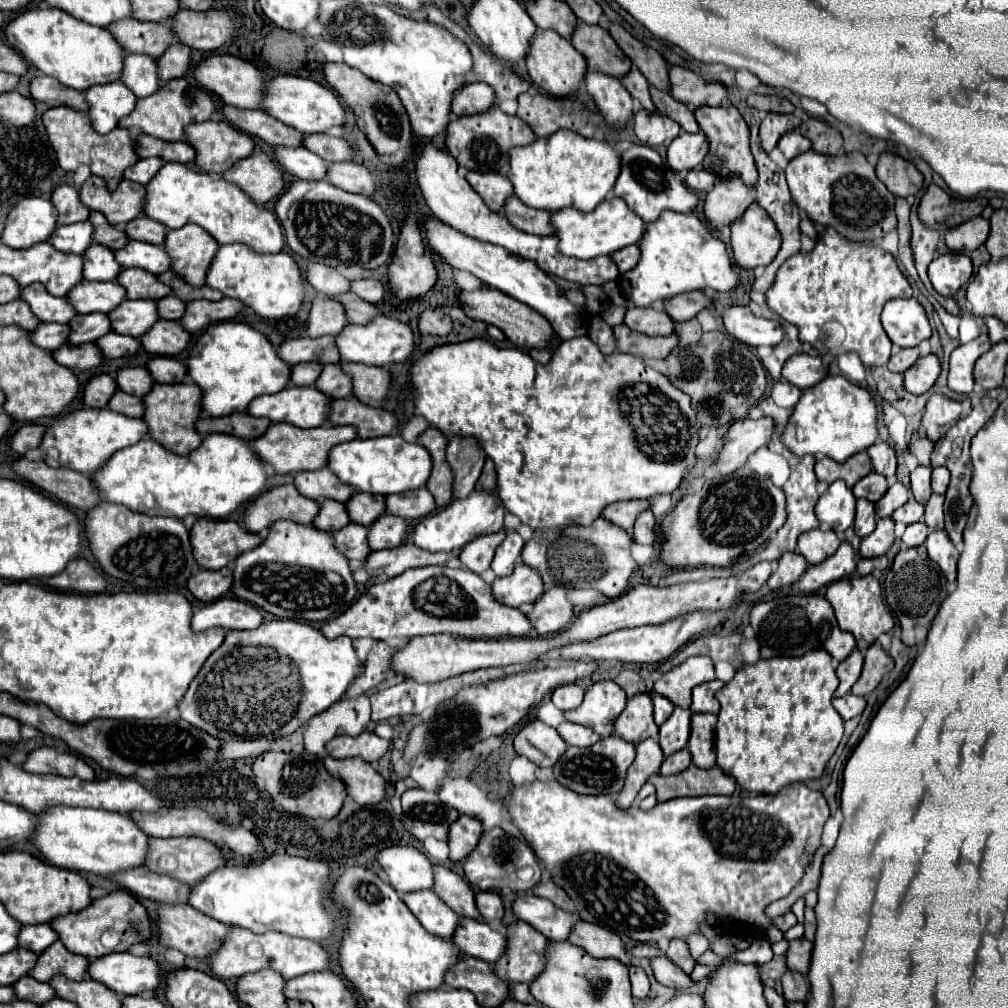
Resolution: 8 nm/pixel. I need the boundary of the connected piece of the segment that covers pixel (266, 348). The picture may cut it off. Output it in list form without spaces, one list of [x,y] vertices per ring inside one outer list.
[[[241,322],[209,326],[189,352],[189,376],[203,390],[203,410],[209,416],[247,412],[253,398],[281,392],[291,378],[291,366],[283,362],[273,344],[255,328]]]

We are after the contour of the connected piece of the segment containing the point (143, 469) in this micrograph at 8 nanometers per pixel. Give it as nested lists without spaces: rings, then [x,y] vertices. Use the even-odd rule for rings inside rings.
[[[207,434],[201,446],[187,456],[179,456],[157,440],[147,438],[113,454],[103,472],[95,472],[91,480],[109,502],[123,504],[141,514],[173,518],[195,514],[199,518],[225,520],[269,490],[267,464],[247,440],[231,434]]]

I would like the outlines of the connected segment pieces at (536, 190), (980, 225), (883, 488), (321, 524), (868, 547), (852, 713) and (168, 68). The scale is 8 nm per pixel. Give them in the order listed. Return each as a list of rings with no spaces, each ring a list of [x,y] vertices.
[[[557,130],[549,138],[537,138],[535,144],[511,150],[511,168],[507,172],[513,182],[515,196],[531,208],[557,212],[573,206],[591,212],[611,192],[621,174],[619,152],[607,140],[583,138],[571,130]]]
[[[983,216],[971,218],[945,232],[945,242],[953,252],[967,252],[979,248],[989,236],[989,220]]]
[[[871,472],[865,478],[861,478],[861,482],[857,482],[853,486],[853,494],[857,498],[865,498],[869,502],[877,502],[885,492],[887,492],[887,478],[883,474]]]
[[[323,500],[319,518],[315,518],[313,524],[315,524],[315,528],[325,530],[325,532],[337,532],[337,530],[345,528],[347,524],[351,524],[351,518],[349,518],[349,512],[343,502]]]
[[[879,518],[875,532],[861,540],[861,548],[859,548],[861,558],[877,558],[887,554],[887,550],[895,542],[893,530],[895,530],[895,522],[891,518]]]
[[[847,694],[847,696],[841,696],[841,698],[833,698],[833,706],[841,714],[843,720],[851,720],[851,718],[863,714],[863,710],[865,710],[865,698]]]
[[[175,42],[171,50],[167,50],[167,54],[163,54],[157,62],[159,62],[159,78],[163,78],[163,82],[183,78],[191,68],[191,48],[181,42]]]

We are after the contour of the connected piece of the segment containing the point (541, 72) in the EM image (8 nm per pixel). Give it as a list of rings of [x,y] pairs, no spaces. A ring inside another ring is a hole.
[[[537,30],[533,34],[533,38],[529,40],[525,64],[527,64],[531,80],[551,96],[575,94],[579,90],[579,84],[583,82],[583,74],[587,70],[585,58],[571,46],[571,42],[567,38],[563,38],[555,30]]]

